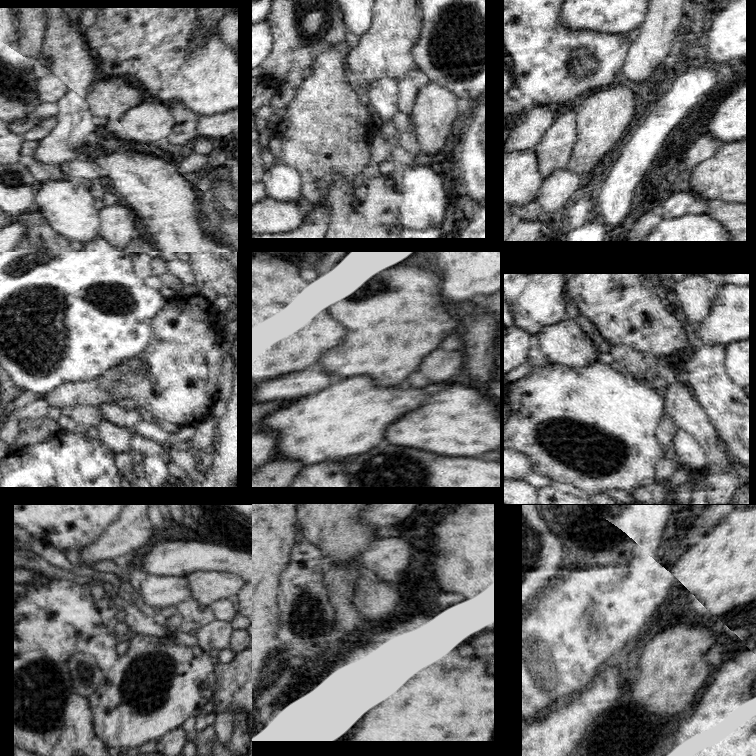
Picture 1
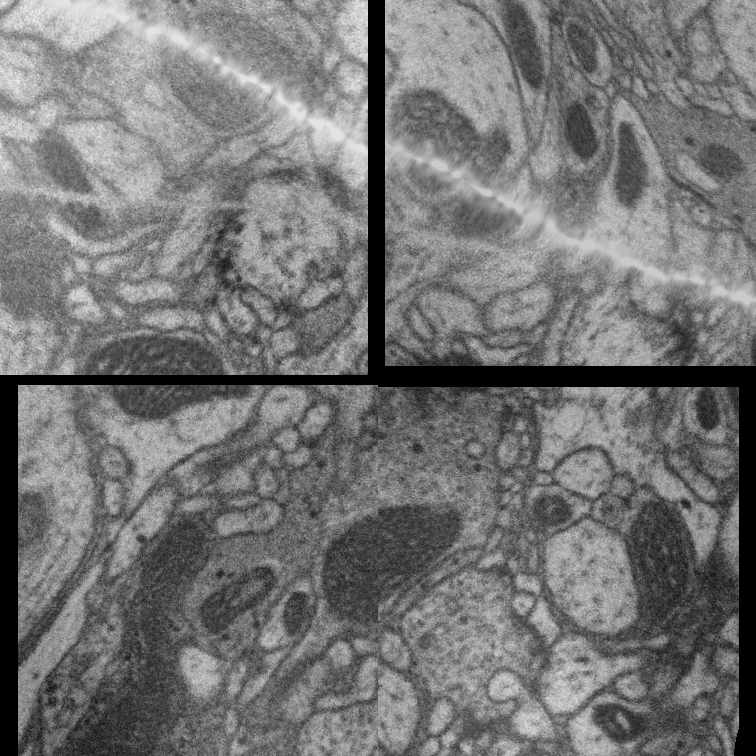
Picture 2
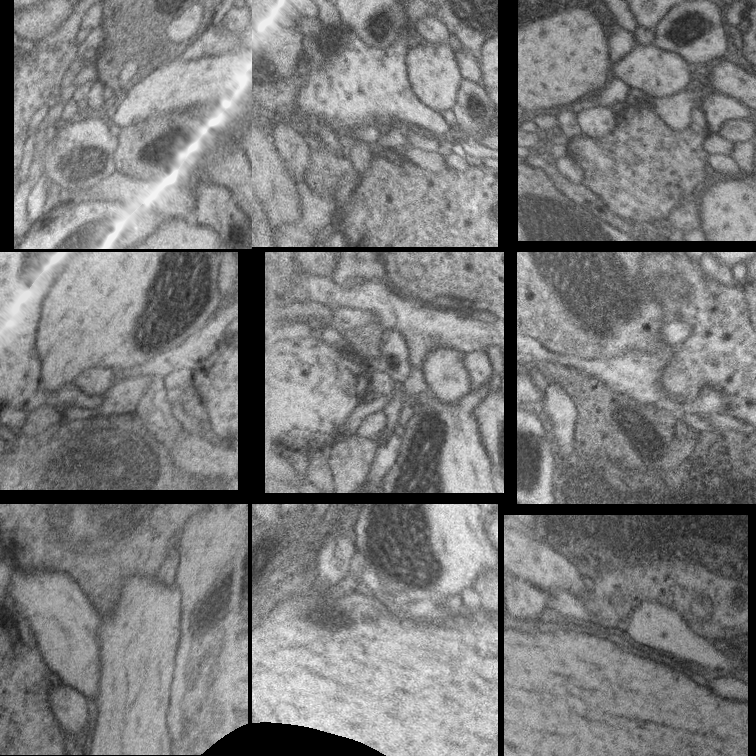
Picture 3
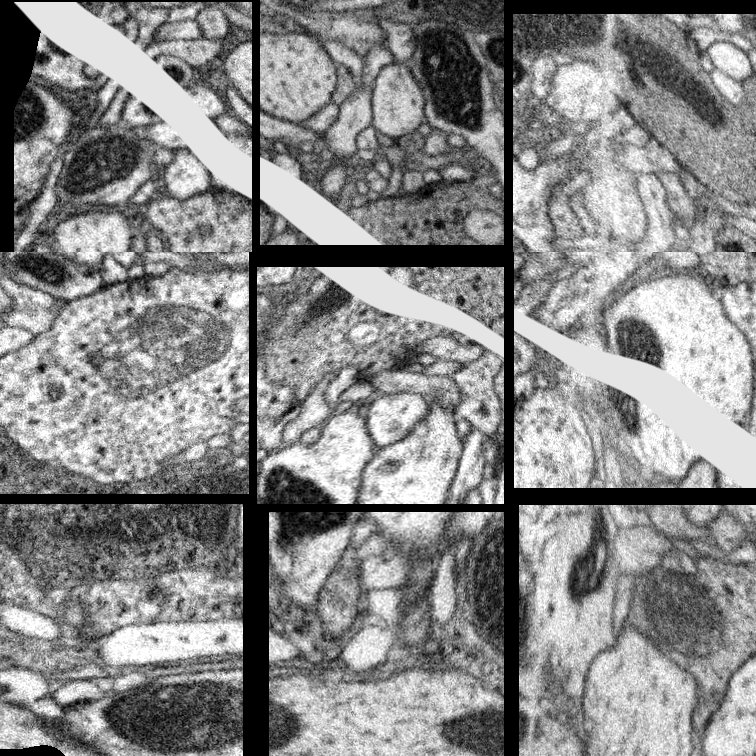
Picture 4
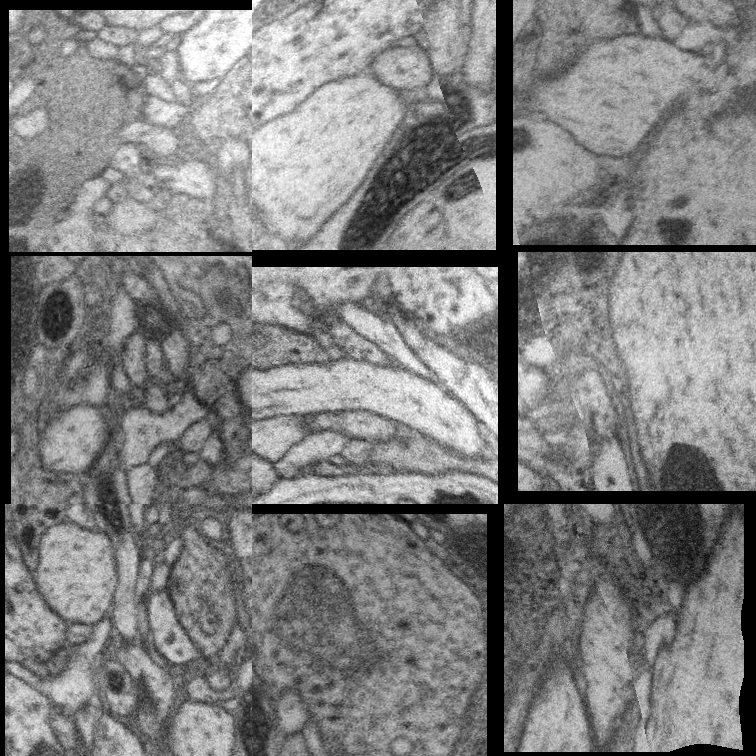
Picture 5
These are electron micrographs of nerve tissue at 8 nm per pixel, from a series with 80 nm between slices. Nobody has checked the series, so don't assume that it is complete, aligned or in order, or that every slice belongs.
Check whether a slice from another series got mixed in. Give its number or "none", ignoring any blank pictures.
1

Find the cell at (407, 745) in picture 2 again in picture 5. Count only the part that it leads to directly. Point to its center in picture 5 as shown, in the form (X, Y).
(202, 738)

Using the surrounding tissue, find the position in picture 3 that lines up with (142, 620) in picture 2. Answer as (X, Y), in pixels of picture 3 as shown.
(650, 550)

